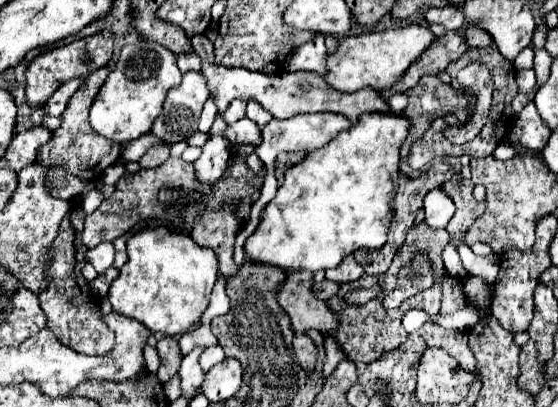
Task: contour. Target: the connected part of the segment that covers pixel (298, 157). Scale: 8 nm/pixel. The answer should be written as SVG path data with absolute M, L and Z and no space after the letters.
M281 153L277 159L275 159L275 175L277 175L277 181L283 183L283 175L289 167L301 163L305 159L305 153Z

